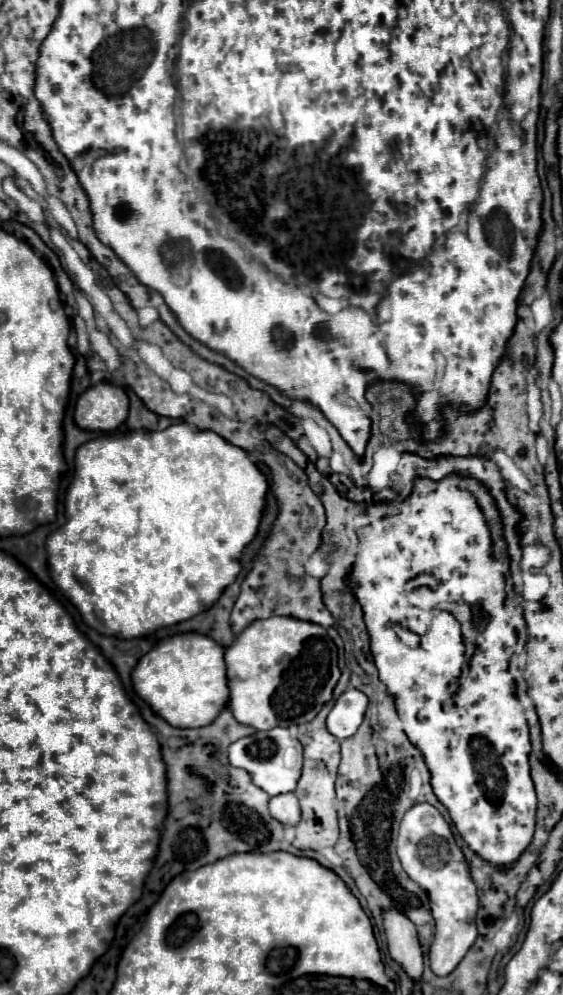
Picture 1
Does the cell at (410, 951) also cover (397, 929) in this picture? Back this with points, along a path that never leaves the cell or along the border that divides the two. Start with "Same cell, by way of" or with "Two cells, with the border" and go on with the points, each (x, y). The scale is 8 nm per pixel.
Same cell, by way of (403, 940)

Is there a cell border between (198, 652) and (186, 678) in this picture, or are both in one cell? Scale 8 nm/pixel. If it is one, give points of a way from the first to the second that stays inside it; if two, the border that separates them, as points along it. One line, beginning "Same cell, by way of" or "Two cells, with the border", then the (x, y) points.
Same cell, by way of (191, 664)

